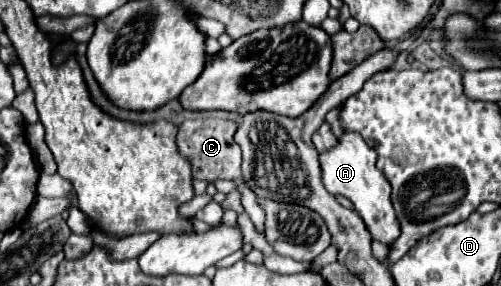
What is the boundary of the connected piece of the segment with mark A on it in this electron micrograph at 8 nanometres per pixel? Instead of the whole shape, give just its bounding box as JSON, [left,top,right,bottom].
[320,132,400,246]

